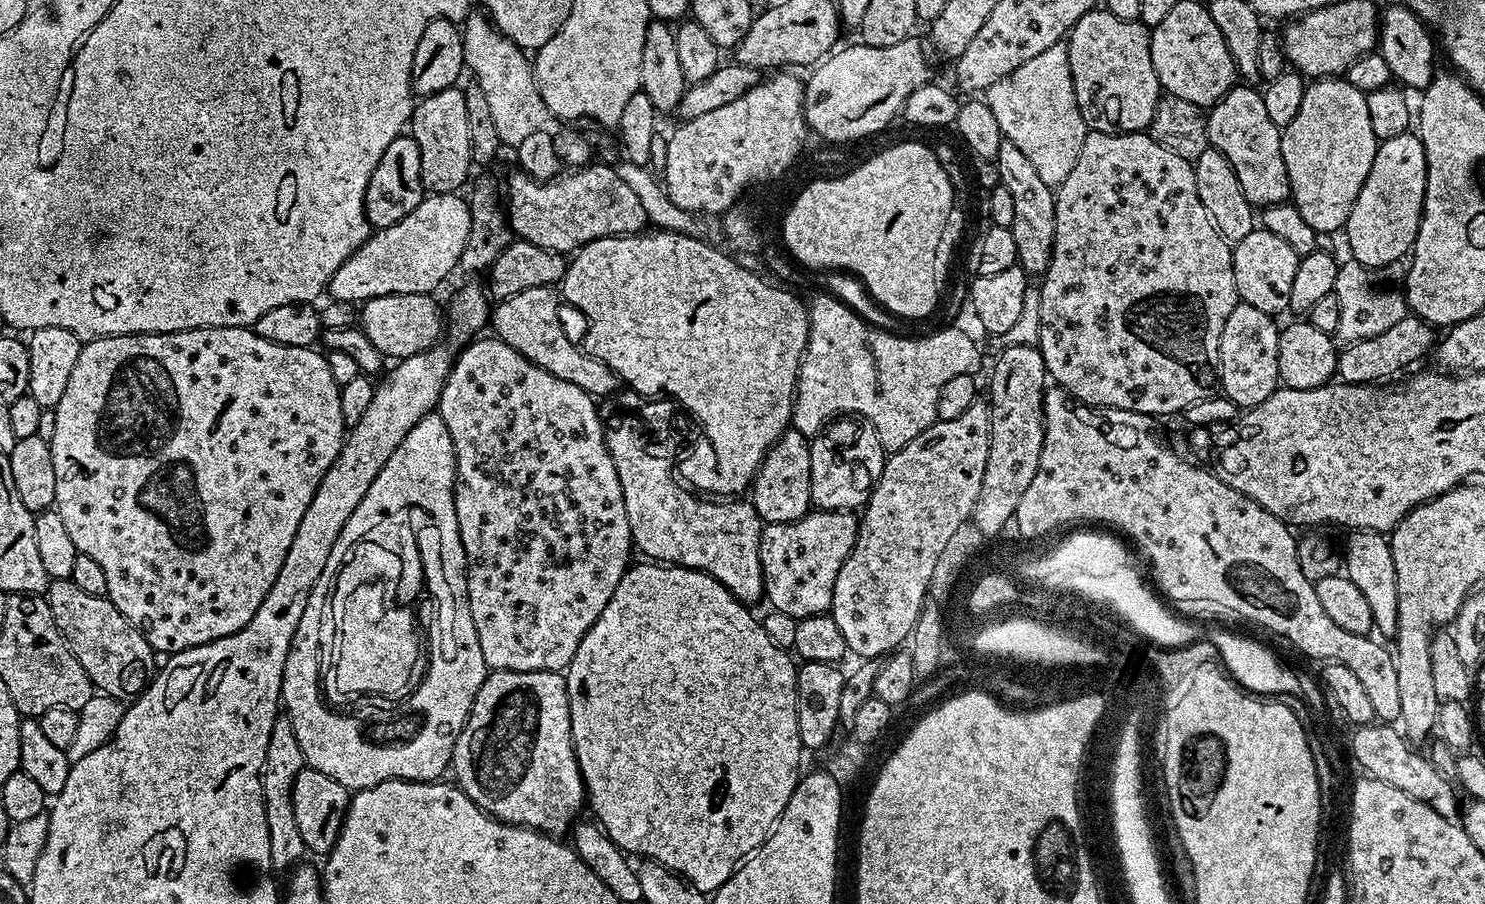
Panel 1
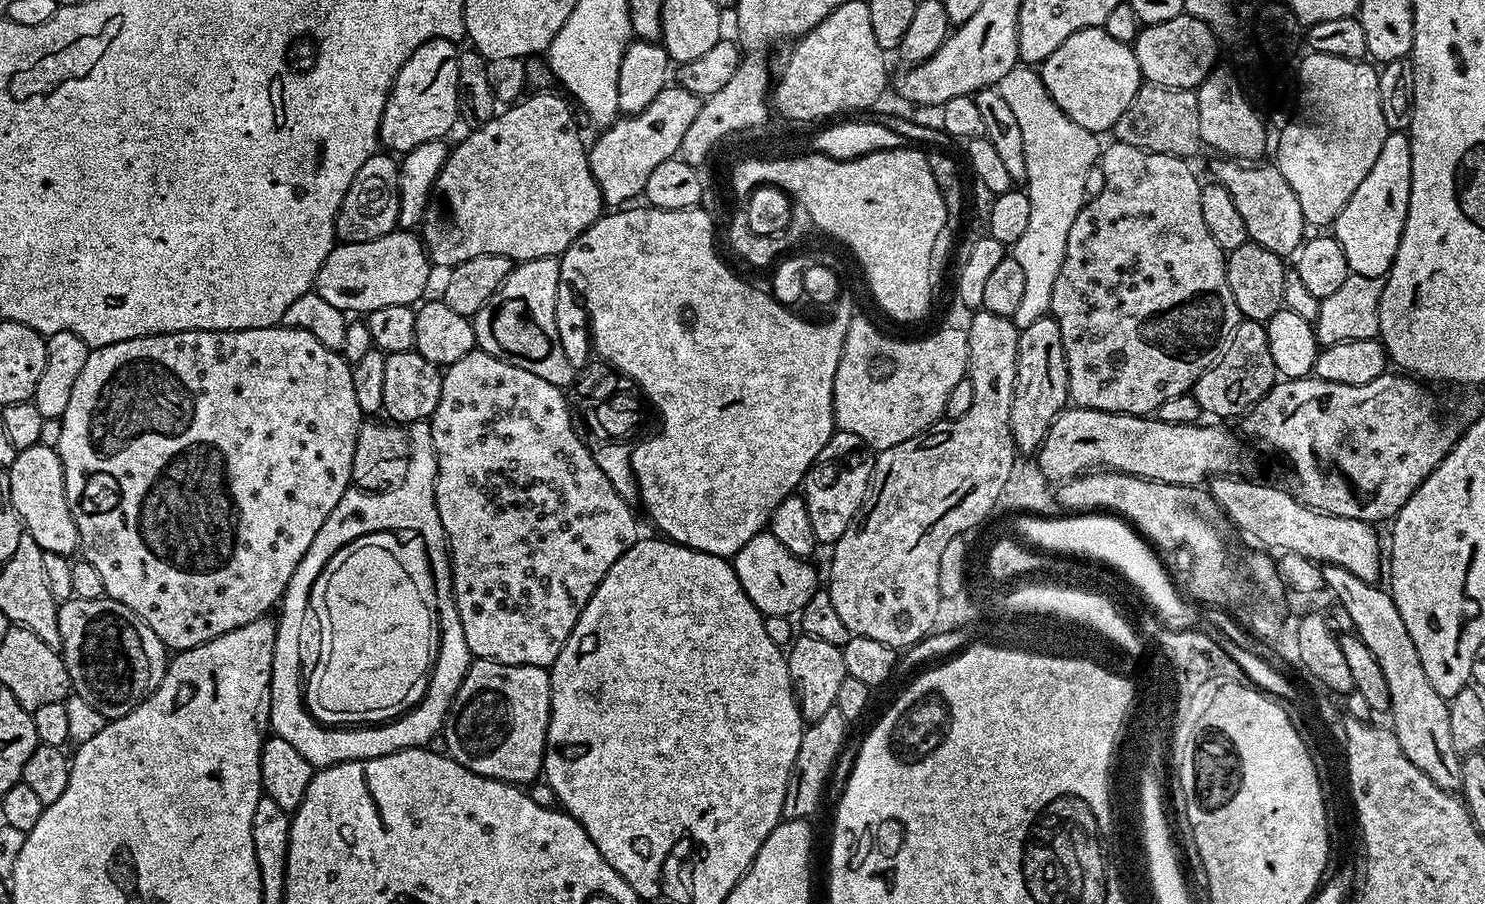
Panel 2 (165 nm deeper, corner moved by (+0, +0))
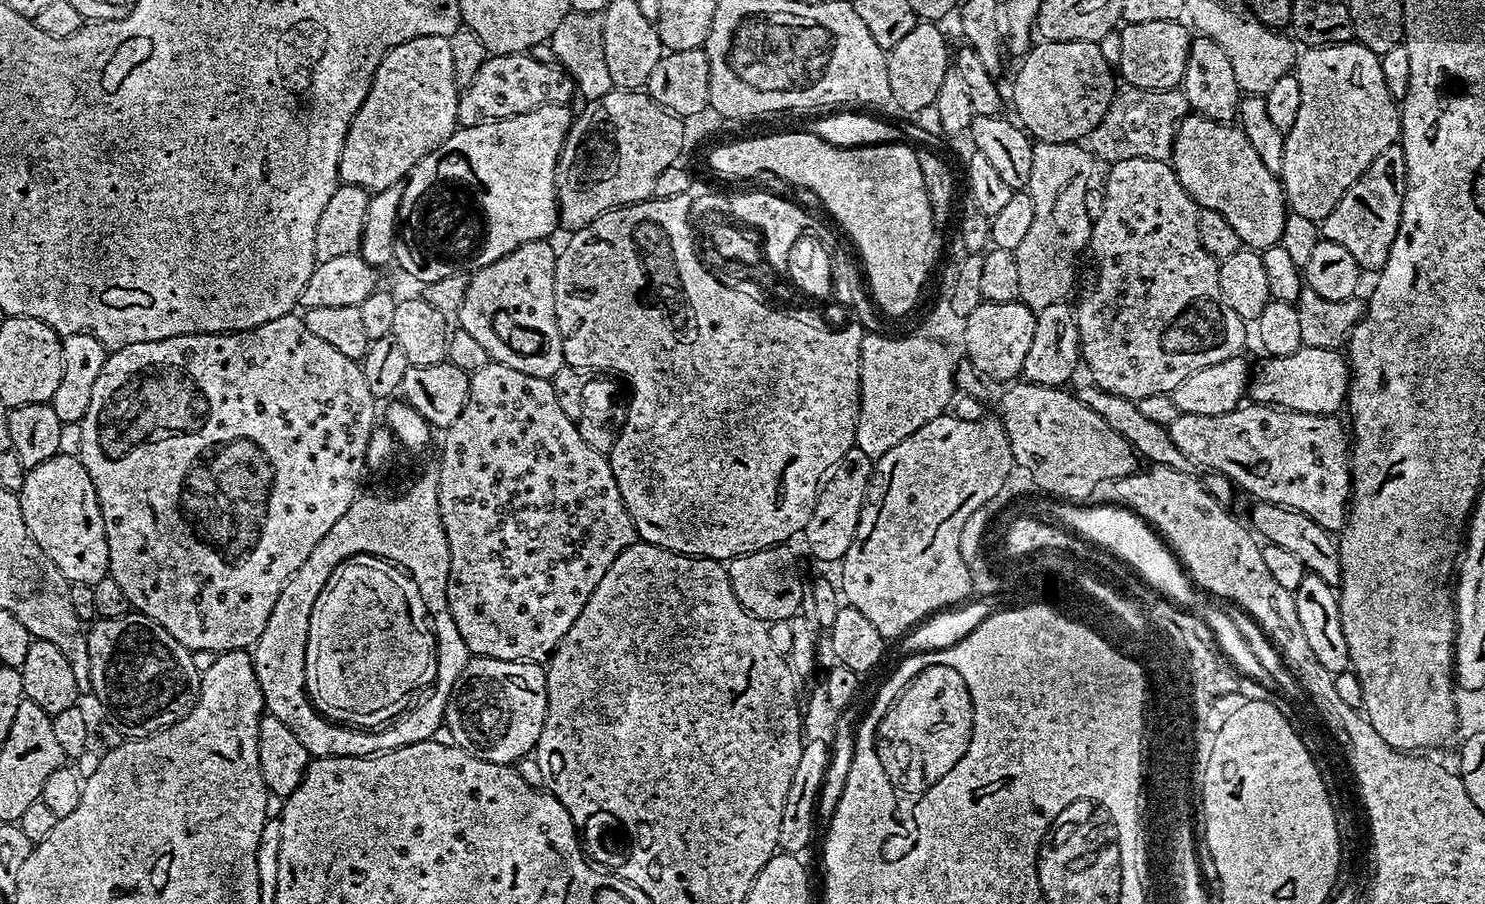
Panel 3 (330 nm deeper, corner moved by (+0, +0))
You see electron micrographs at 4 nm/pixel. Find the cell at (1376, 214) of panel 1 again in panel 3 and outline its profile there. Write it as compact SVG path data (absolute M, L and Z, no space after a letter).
M1398 142L1386 146L1386 150L1382 150L1382 154L1378 154L1378 158L1370 162L1367 170L1344 191L1334 210L1330 210L1330 214L1319 225L1319 235L1330 242L1338 242L1338 246L1343 246L1353 256L1354 262L1358 262L1361 270L1383 268L1386 258L1390 258L1390 246L1394 246L1394 238L1398 234L1404 205L1404 185L1407 179L1404 148Z

